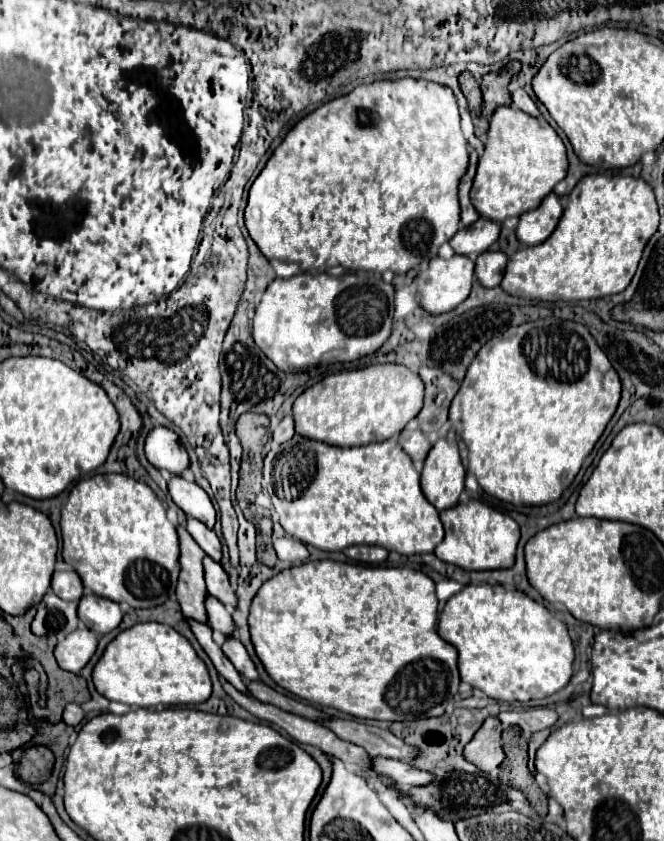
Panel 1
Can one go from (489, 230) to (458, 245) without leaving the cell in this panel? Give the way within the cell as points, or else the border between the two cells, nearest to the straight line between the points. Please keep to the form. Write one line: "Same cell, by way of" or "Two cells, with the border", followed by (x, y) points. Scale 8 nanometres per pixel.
Same cell, by way of (473, 239)

